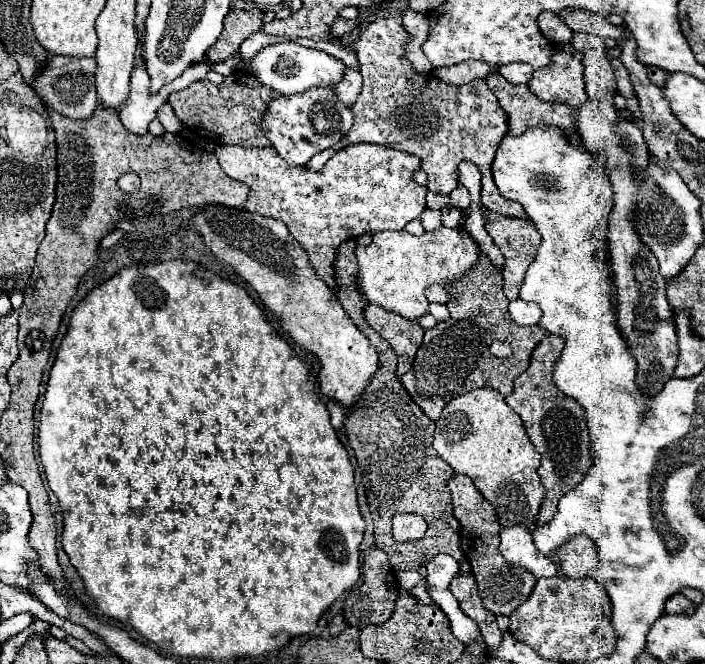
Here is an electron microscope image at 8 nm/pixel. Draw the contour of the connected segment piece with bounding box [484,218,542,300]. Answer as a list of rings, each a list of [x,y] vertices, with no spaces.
[[[500,218],[486,222],[484,228],[506,258],[502,272],[504,296],[508,300],[516,300],[524,274],[536,258],[542,236],[526,218]]]

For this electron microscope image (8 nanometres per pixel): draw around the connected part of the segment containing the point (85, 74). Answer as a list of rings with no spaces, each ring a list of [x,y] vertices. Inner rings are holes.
[[[52,56],[48,60],[48,68],[44,68],[34,80],[34,90],[38,96],[46,102],[52,104],[52,108],[68,118],[80,118],[86,120],[94,114],[98,106],[98,96],[96,96],[96,58],[76,58],[76,56]]]

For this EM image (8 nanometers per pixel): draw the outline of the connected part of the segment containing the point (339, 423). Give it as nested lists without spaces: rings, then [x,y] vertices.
[[[328,400],[328,410],[330,410],[330,422],[334,426],[336,432],[340,432],[344,428],[344,412],[342,412],[342,406],[334,404],[332,400]]]

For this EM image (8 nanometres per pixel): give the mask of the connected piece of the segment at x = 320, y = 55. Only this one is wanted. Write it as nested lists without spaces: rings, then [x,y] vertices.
[[[280,42],[274,46],[262,48],[246,66],[246,70],[256,76],[264,86],[274,88],[280,94],[300,94],[304,90],[310,90],[314,86],[336,86],[342,80],[342,74],[346,66],[336,60],[334,56],[328,56],[326,52],[304,48],[296,42]]]

